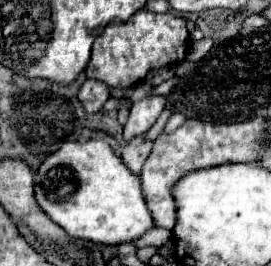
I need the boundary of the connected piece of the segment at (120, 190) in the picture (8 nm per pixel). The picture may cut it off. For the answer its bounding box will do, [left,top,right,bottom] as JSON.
[34,140,154,244]

